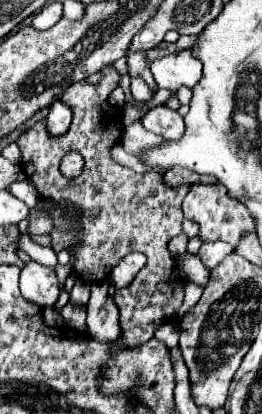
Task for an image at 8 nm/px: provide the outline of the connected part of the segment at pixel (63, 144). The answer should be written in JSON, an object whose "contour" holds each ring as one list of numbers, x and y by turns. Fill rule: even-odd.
{"contour":[[104,66,100,72,102,72,102,80,98,84,90,84,90,82,82,80,82,82,72,84,62,94,62,102,72,108,72,126,62,138,50,138,50,134,46,134,46,122,43,119,34,128,24,132,16,140,16,144,22,150,22,168,24,168,26,176,32,180,32,184,36,186,36,190,40,192,40,196,66,206,68,212,70,212,70,220,80,226,82,236,74,236,72,230,64,232,64,230,58,230,58,228,52,228,52,232,48,236,52,238,54,252,74,250,76,272,80,276,84,276,86,282,106,280,110,270,116,266,116,262,120,262,126,254,130,254,132,251,146,254,147,263,140,274,137,274,136,279,131,282,128,288,118,290,116,298,114,298,116,306,120,308,122,344,124,346,140,346,140,344,148,342,154,336,154,332,160,324,166,324,172,318,172,314,180,308,182,298,184,298,184,280,178,272,176,260,168,252,168,242,172,240,172,236,180,234,180,224,182,224,182,206,180,204,186,196,188,186,174,186,172,188,164,182,162,174,136,174,134,170,124,168,124,166,120,166,118,162,112,160,110,150,112,150,112,146,116,146,122,140,122,128,124,126,122,126,120,108,110,106,108,96,114,88,118,88,118,82,120,82,122,74,114,66],[72,150,82,154,84,170,76,178,66,178,60,172,60,162,62,162,64,154,72,152]]}

